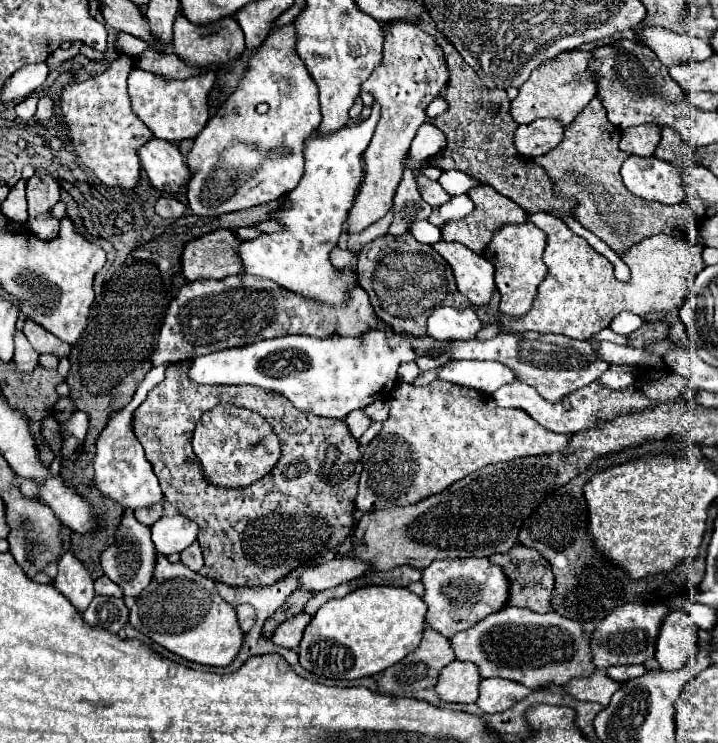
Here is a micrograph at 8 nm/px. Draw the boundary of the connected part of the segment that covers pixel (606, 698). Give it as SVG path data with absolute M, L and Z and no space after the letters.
M595 671L595 677L587 677L587 679L579 679L579 681L571 681L571 685L565 685L563 691L573 695L575 699L581 701L595 701L603 707L609 705L613 693L621 687L621 683L613 681L611 677L607 677L607 673L603 671Z

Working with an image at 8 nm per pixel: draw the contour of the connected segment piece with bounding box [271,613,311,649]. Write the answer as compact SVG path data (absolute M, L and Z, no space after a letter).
M301 613L301 615L295 615L295 617L287 619L283 625L279 625L279 629L271 637L271 641L275 645L287 647L287 649L295 649L301 643L303 631L309 625L309 621L311 621L311 615L309 613Z

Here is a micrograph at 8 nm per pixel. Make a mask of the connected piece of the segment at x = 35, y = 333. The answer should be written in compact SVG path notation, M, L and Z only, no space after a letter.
M27 319L25 321L25 329L31 329L31 345L33 345L33 349L37 353L51 353L51 355L59 355L59 357L67 357L69 355L71 347L67 343L61 343L55 335L45 331L35 321Z

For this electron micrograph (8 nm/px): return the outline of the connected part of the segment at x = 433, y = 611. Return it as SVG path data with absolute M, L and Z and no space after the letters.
M471 557L433 561L427 569L423 569L421 583L425 585L423 601L429 607L427 625L447 639L459 631L473 627L487 615L501 611L509 599L509 579L503 569L493 565L489 559Z

